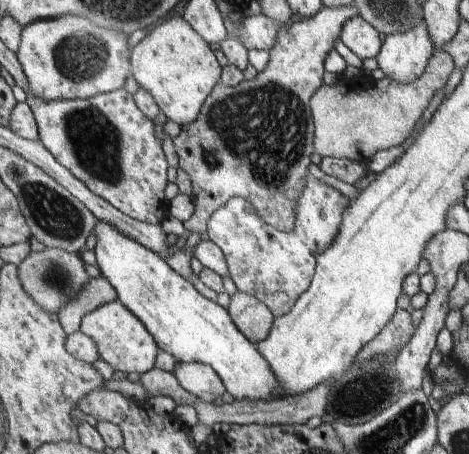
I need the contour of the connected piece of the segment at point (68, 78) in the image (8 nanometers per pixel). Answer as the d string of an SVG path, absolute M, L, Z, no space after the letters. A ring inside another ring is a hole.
M62 16L52 20L38 20L26 26L17 56L28 78L27 94L54 102L86 99L121 90L126 86L126 78L133 76L131 53L128 35L124 32L102 28L88 18Z

